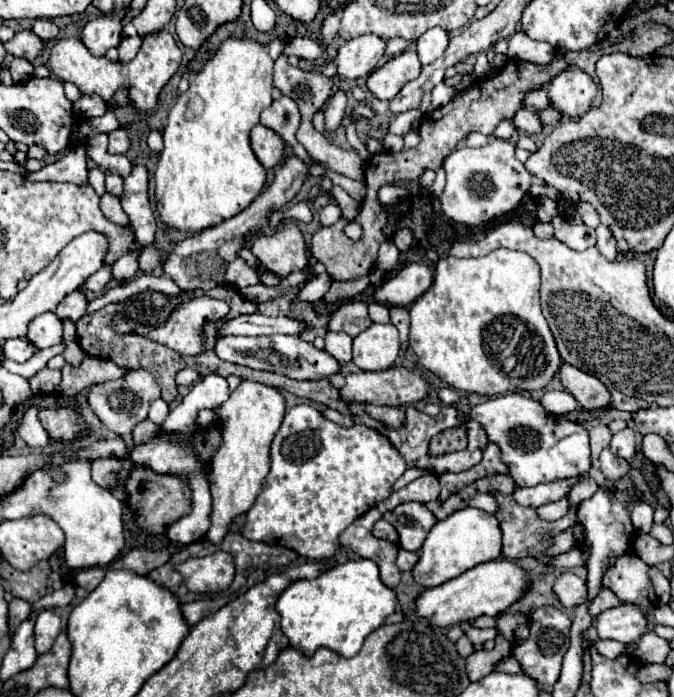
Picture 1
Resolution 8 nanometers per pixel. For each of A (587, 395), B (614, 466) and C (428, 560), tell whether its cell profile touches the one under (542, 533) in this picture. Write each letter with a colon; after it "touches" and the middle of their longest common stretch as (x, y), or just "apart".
A: apart
B: apart
C: touches (501, 534)

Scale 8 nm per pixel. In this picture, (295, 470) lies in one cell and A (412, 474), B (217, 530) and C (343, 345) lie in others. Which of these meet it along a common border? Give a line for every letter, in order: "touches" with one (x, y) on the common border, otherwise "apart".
A: touches (397, 479)
B: touches (269, 463)
C: apart

